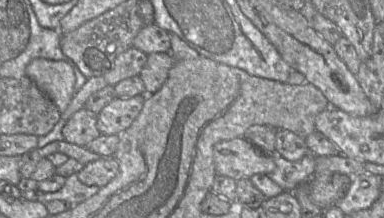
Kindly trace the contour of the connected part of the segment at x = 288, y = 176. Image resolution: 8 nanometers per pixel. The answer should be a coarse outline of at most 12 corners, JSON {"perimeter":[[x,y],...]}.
{"perimeter":[[275,155],[268,176],[283,191],[294,192],[314,175],[315,158],[298,161]]}

